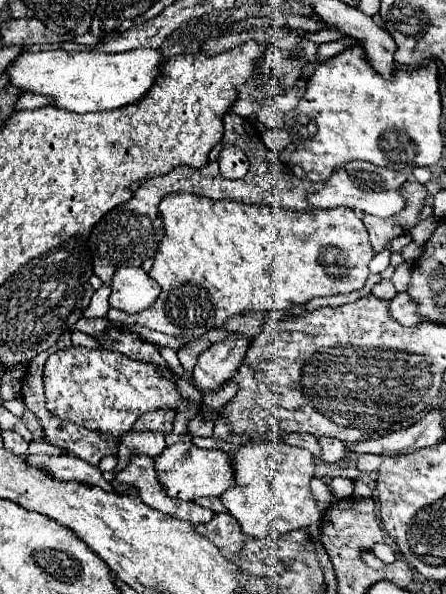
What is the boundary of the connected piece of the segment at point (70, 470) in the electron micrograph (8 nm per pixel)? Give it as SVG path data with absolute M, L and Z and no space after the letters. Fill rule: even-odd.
M32 454L28 456L28 464L36 466L36 468L44 468L48 470L52 476L56 476L58 480L70 482L84 482L84 484L92 484L92 486L102 486L104 490L114 490L110 486L110 482L106 482L106 478L102 476L98 466L90 466L84 460L78 460L76 456L46 456L46 454Z

